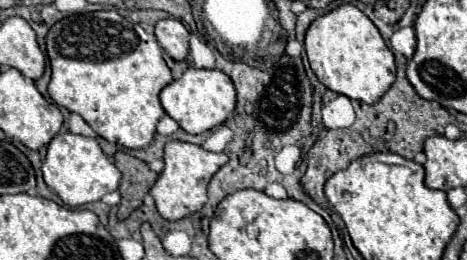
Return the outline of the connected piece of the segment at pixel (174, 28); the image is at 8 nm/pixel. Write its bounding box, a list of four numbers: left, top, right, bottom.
[154,17,188,61]

